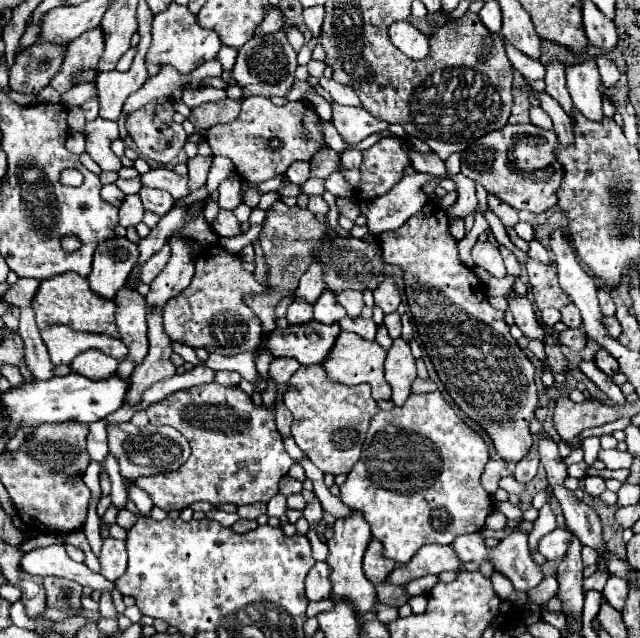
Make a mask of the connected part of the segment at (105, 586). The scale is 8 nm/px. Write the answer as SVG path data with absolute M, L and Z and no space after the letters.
M51 544L51 546L29 550L21 560L21 568L27 574L69 578L69 580L79 582L81 586L91 586L91 590L97 590L97 592L115 590L115 582L109 582L101 574L89 570L83 562L71 560L63 544Z

